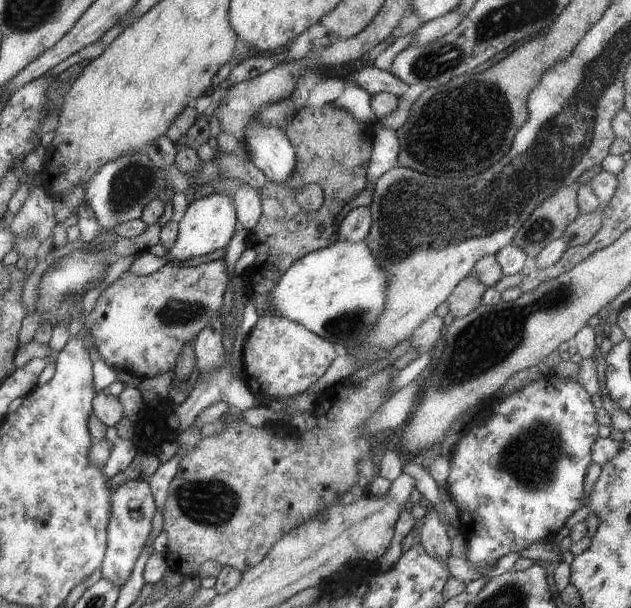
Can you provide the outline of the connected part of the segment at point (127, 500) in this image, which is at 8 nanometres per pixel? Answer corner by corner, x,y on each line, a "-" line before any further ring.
135,478
115,486
112,491
110,518
107,526
107,547
101,562
102,577
121,587
129,579
135,562
143,549
151,532
151,519
155,515
156,506
149,481

